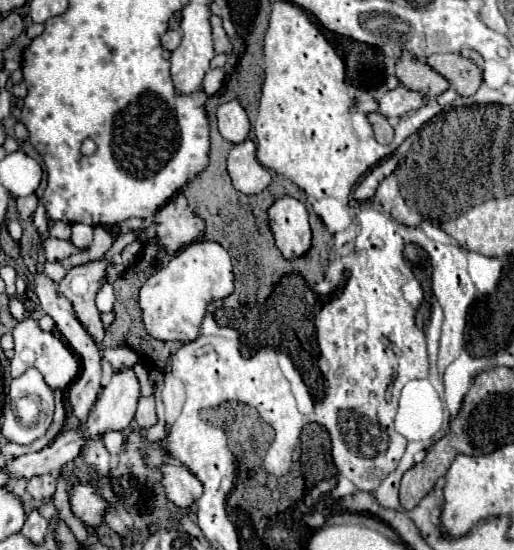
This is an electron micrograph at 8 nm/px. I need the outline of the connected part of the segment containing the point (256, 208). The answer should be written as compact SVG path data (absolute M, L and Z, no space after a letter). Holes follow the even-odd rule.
M216 98L216 100L208 100L206 102L206 112L208 112L208 122L210 122L210 160L208 160L208 168L204 168L204 172L200 172L200 176L196 176L192 182L188 182L182 188L182 194L188 198L188 206L200 214L206 220L206 240L216 240L222 248L228 248L230 256L232 256L232 266L234 266L234 280L236 280L236 288L234 288L234 296L242 302L242 304L254 304L254 302L264 302L268 298L268 294L272 292L272 286L284 276L284 274L292 274L292 272L300 272L306 282L312 286L316 282L320 282L324 278L324 270L328 264L328 254L330 254L330 244L332 244L332 236L330 232L326 232L322 220L318 218L318 214L312 210L310 202L306 200L306 196L302 194L302 190L290 182L284 176L274 176L272 184L266 188L266 192L258 194L258 196L244 196L240 194L226 172L226 156L228 156L228 148L232 144L228 144L218 128L216 128L216 116L214 116L214 108L224 102L224 98ZM280 196L292 196L298 198L302 204L306 204L308 214L310 214L310 226L312 226L312 246L304 256L296 256L286 260L284 256L280 256L280 250L274 248L270 234L268 234L268 220L266 220L266 208L272 204L272 200L280 198Z

